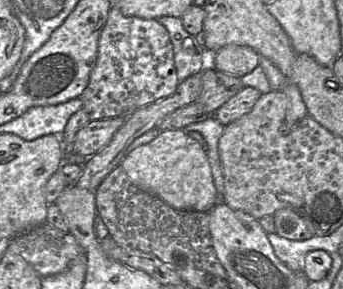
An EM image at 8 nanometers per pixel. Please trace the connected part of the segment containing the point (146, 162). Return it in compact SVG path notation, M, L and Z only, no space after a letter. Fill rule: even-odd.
M167 129L151 142L128 152L120 165L140 189L178 210L210 212L218 203L205 148L183 129Z

